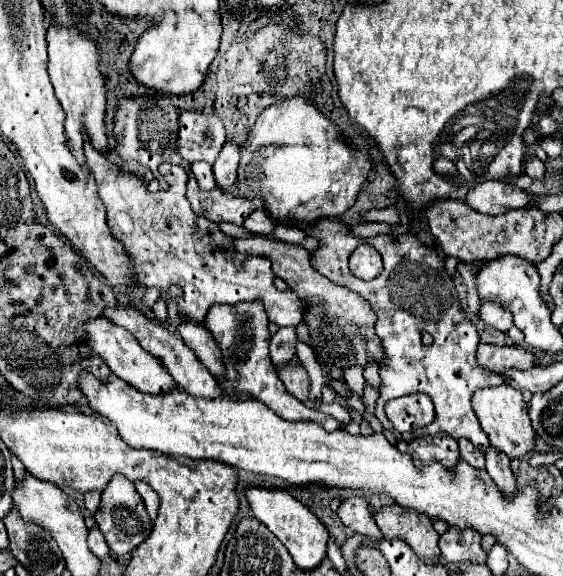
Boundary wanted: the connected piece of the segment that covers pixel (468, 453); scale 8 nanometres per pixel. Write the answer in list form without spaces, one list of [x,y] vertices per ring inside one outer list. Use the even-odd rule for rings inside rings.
[[[459,440],[459,452],[461,452],[461,458],[471,464],[473,468],[485,468],[485,456],[483,452],[475,450],[475,446],[469,442],[469,440]]]

